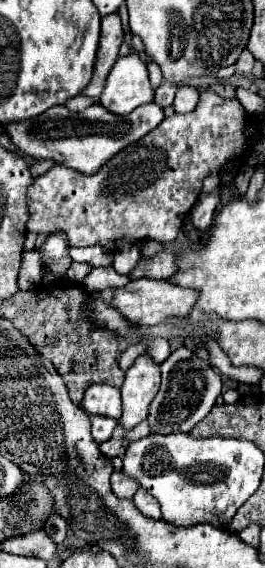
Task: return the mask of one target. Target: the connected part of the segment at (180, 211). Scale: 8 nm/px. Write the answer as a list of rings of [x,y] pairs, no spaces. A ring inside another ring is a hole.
[[[203,91],[195,111],[163,119],[149,135],[139,139],[137,145],[127,145],[123,151],[103,163],[97,173],[81,175],[77,171],[69,171],[67,167],[53,165],[47,173],[35,177],[27,189],[27,231],[45,235],[63,231],[69,239],[69,247],[99,245],[105,251],[115,251],[117,243],[137,243],[143,239],[171,243],[181,229],[181,217],[185,217],[197,202],[205,177],[211,171],[225,167],[227,161],[241,159],[247,141],[243,133],[245,125],[247,119],[239,101],[223,99],[213,91]]]

